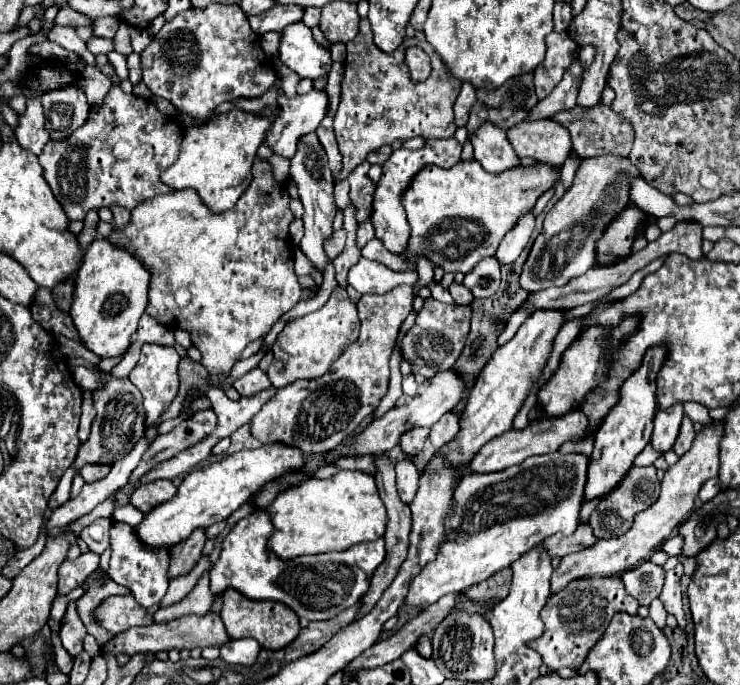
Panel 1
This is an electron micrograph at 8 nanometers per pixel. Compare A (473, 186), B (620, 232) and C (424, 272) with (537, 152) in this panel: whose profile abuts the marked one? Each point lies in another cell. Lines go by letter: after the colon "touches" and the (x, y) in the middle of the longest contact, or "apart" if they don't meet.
A: touches (548, 165)
B: apart
C: apart

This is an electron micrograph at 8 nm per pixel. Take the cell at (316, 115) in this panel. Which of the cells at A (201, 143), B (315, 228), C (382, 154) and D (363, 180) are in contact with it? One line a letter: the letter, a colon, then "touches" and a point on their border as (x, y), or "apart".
A: touches (266, 130)
B: touches (297, 141)
C: apart
D: apart

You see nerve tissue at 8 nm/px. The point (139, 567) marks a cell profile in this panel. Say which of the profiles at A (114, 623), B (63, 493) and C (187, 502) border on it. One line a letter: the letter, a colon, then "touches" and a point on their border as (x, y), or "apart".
A: touches (138, 603)
B: apart
C: touches (146, 542)

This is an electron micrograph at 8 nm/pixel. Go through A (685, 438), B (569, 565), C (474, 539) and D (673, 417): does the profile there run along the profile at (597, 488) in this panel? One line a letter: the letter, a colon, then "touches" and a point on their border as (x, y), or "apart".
A: apart
B: apart
C: touches (586, 477)
D: touches (653, 424)

